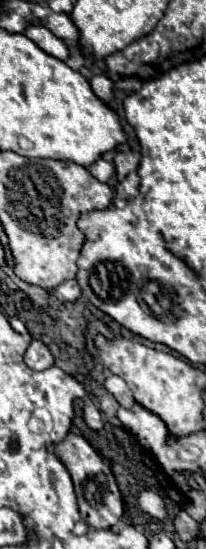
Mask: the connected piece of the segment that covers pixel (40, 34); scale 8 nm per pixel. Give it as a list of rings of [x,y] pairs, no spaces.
[[[39,25],[37,27],[27,27],[25,35],[31,41],[35,41],[43,51],[47,51],[49,55],[53,55],[53,57],[57,57],[61,61],[65,61],[69,57],[69,49],[63,43],[63,39],[55,37],[51,31],[47,31],[47,27],[39,27]]]

